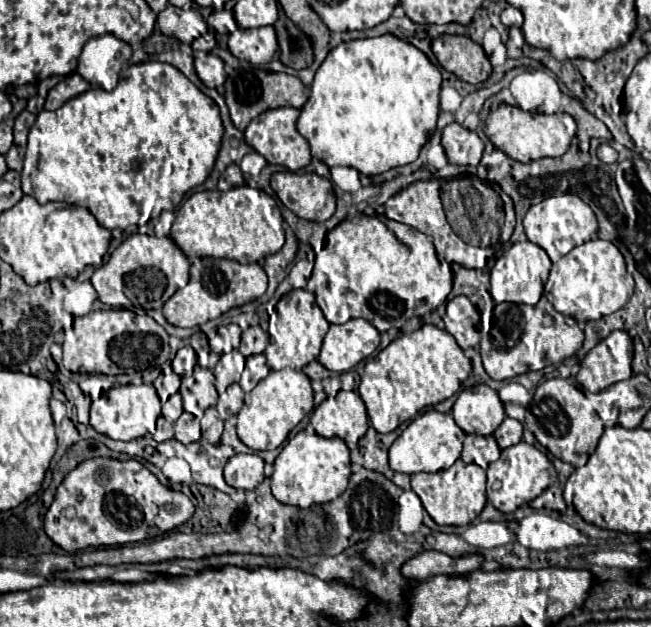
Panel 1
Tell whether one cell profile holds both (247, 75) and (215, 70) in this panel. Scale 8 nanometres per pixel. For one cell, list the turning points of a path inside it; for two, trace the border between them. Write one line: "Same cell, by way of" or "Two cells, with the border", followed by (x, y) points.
Two cells, with the border (222, 88), (228, 77), (228, 69)

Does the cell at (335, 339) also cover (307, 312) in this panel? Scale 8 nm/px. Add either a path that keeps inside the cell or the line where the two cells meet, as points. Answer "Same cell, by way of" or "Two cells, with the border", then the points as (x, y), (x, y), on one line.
Two cells, with the border (317, 360), (317, 357), (321, 352), (323, 339), (325, 338), (325, 335), (327, 335), (327, 333), (329, 332), (330, 324)

